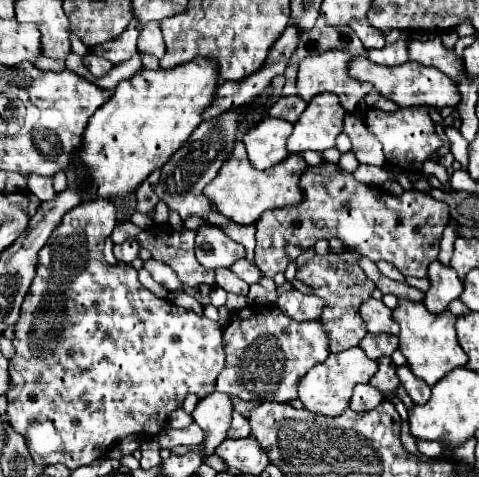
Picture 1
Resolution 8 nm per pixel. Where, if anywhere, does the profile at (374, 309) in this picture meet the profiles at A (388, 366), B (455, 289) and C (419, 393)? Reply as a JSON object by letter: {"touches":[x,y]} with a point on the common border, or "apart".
{"A":"apart","B":"apart","C":"apart"}

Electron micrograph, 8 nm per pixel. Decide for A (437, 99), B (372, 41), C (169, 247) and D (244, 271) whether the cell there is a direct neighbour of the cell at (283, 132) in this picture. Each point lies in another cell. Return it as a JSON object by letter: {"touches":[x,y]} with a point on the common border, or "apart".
{"A":"apart","B":"apart","C":"apart","D":"apart"}

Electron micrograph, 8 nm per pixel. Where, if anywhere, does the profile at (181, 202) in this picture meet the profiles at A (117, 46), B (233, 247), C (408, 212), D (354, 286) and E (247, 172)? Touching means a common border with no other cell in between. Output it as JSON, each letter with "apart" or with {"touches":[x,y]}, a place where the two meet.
{"A":"apart","B":{"touches":[230,238]},"C":{"touches":[255,243]},"D":"apart","E":{"touches":[220,169]}}

